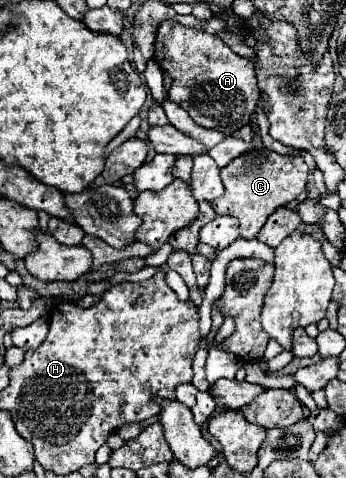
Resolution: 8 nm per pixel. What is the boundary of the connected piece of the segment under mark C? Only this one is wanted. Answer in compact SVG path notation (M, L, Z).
M255 147L241 157L235 157L221 169L221 179L225 185L223 197L213 201L213 209L217 215L231 215L239 219L239 237L255 239L255 235L265 225L267 217L277 209L291 201L295 201L307 187L309 167L303 157L279 155L267 147Z

